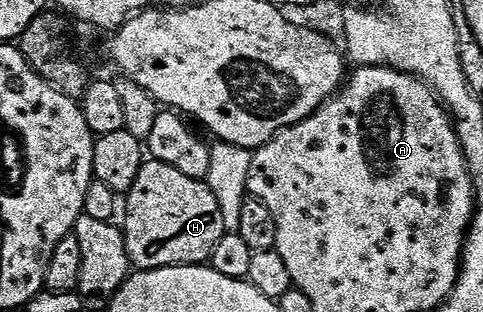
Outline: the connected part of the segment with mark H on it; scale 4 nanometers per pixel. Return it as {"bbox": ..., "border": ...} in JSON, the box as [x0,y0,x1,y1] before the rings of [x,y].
{"bbox":[122,159,225,269],"border":[[[149,159],[142,170],[138,170],[138,178],[134,178],[134,186],[126,193],[126,200],[128,205],[122,208],[122,231],[128,259],[137,269],[174,268],[181,264],[200,266],[211,261],[214,246],[218,246],[225,230],[218,198],[214,198],[205,181],[186,178],[186,174],[174,170],[174,166]]]}

